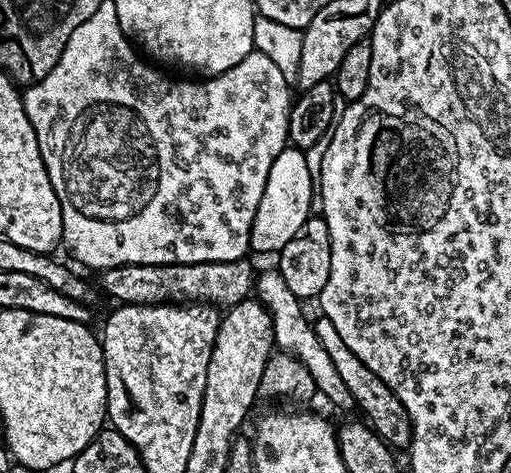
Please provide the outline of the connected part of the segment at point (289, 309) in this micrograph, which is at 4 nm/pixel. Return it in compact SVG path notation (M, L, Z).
M274 268L265 272L261 271L256 276L253 289L256 298L271 315L276 348L289 353L294 359L301 361L301 365L305 365L305 369L309 369L309 377L313 377L315 390L320 396L324 395L333 406L340 407L343 411L354 412L356 406L353 393L349 393L349 388L345 386L345 381L333 366L325 345L321 345L312 320L310 318L307 320L307 315L303 312L304 304L289 290L289 285L285 285L285 277L281 277L279 270Z

